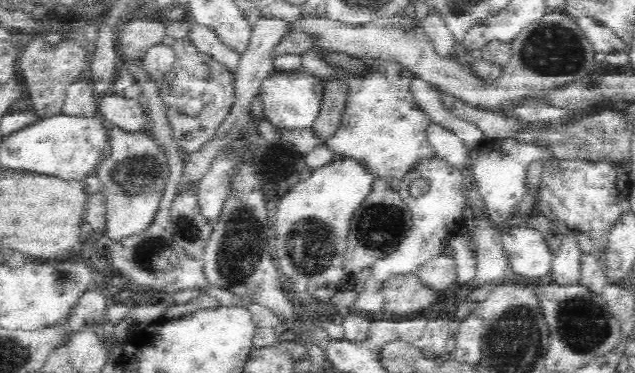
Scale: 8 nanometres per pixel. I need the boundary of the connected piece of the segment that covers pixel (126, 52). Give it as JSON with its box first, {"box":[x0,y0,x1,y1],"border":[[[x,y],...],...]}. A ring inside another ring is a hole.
{"box":[119,20,165,62],"border":[[[131,20],[123,24],[119,36],[119,55],[138,62],[150,47],[159,45],[165,34],[165,23]]]}

